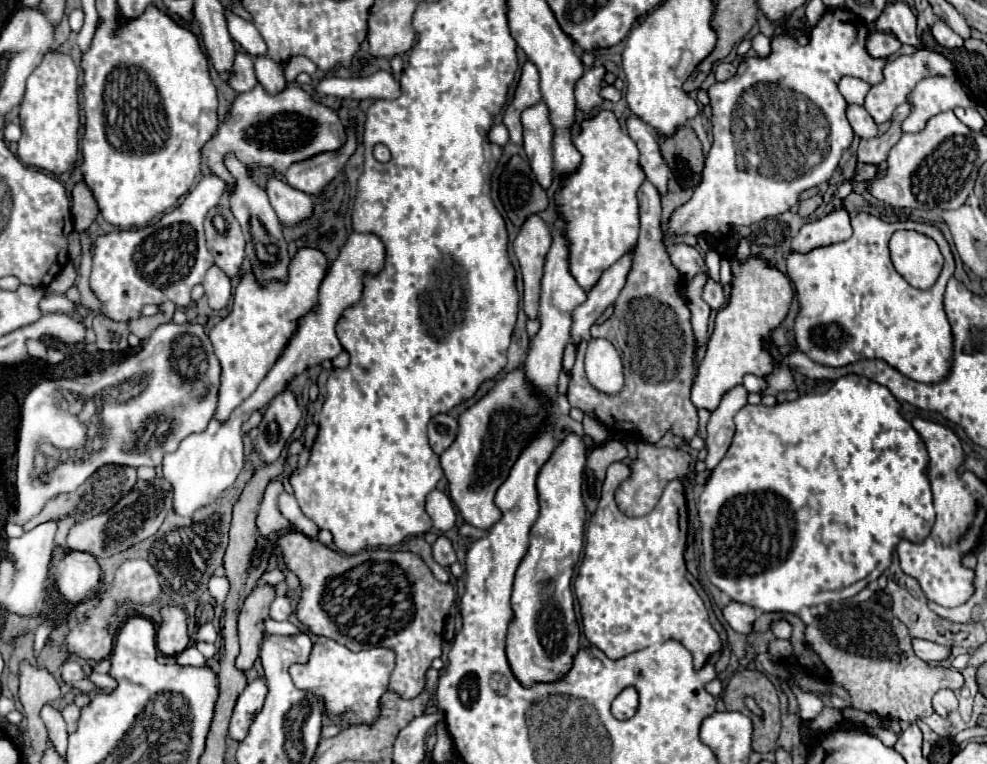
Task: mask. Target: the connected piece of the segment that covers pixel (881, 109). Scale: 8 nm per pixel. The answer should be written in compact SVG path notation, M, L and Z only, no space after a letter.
M925 47L925 49L917 49L913 55L899 55L897 59L889 61L883 69L883 75L885 75L885 79L879 85L873 85L865 97L865 109L869 111L869 115L877 123L889 121L895 107L901 105L903 101L907 101L907 97L913 93L915 85L923 77L951 77L953 75L953 63L947 57L943 57L941 53Z

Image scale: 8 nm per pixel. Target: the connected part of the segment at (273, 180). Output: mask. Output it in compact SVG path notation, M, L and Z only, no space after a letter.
M277 175L267 179L265 191L269 195L269 201L271 201L277 217L285 225L295 225L295 223L307 219L313 211L311 197L299 189L291 189L291 185L287 185Z

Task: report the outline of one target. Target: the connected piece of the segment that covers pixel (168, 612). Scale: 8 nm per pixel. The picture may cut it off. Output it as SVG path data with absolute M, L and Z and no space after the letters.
M171 605L163 607L163 621L157 627L157 647L163 655L179 655L187 643L187 615Z

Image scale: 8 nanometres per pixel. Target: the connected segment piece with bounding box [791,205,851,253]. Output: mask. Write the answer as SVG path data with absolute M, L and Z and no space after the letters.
M841 205L839 209L829 211L823 219L805 223L797 237L791 243L793 251L807 253L819 245L829 245L837 241L845 241L851 237L851 217L849 211Z

